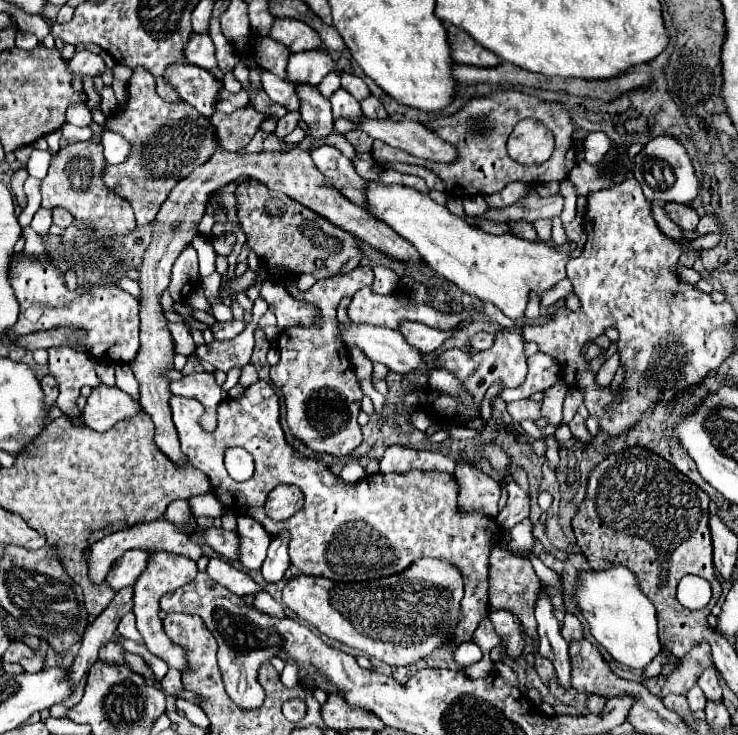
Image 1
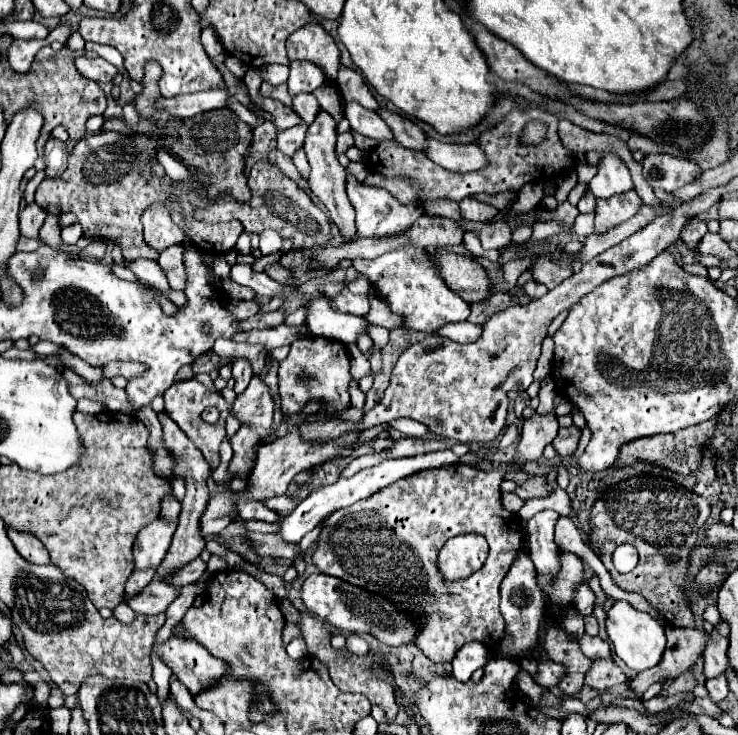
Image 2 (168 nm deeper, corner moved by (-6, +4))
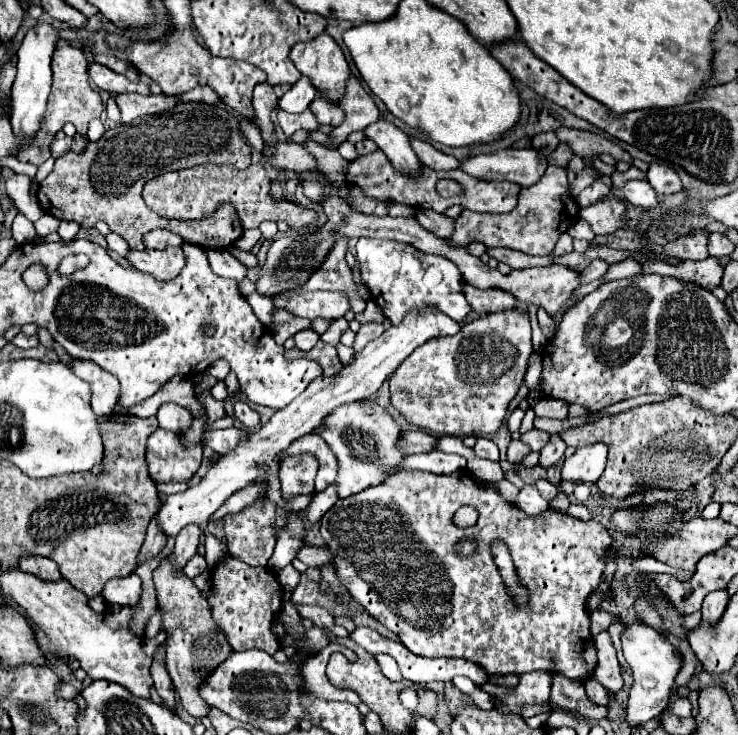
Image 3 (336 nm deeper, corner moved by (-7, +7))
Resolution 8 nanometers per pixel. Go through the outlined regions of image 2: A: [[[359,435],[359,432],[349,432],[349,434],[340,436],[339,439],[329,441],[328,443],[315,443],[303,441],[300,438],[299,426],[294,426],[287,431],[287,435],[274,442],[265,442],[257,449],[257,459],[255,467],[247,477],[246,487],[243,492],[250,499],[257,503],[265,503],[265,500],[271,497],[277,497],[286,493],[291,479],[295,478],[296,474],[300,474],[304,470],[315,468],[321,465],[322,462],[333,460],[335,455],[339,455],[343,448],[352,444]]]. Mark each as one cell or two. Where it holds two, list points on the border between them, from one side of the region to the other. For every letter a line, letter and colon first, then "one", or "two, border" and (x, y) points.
A: one

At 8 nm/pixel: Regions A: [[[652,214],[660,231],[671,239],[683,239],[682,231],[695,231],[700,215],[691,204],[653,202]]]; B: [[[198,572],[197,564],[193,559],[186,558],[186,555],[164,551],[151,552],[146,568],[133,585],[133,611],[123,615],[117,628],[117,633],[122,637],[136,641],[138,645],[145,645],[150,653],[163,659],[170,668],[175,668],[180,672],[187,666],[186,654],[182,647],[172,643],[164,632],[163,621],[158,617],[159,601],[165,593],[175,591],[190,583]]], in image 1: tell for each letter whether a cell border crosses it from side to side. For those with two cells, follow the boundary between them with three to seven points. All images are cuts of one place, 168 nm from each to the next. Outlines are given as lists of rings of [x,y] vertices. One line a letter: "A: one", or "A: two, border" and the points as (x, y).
A: two, border (661, 203), (660, 206), (663, 211), (682, 230)
B: two, border (133, 611), (136, 628), (145, 644)

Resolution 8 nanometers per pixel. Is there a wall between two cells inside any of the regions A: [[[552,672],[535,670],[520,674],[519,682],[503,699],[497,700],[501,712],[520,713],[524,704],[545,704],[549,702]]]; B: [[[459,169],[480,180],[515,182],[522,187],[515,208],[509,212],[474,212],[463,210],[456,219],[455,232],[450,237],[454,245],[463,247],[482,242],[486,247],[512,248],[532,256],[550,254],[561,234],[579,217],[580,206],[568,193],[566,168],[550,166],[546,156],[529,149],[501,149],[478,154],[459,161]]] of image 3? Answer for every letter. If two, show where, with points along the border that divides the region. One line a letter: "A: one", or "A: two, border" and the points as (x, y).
A: one
B: two, border (548, 165), (536, 181), (522, 188)

